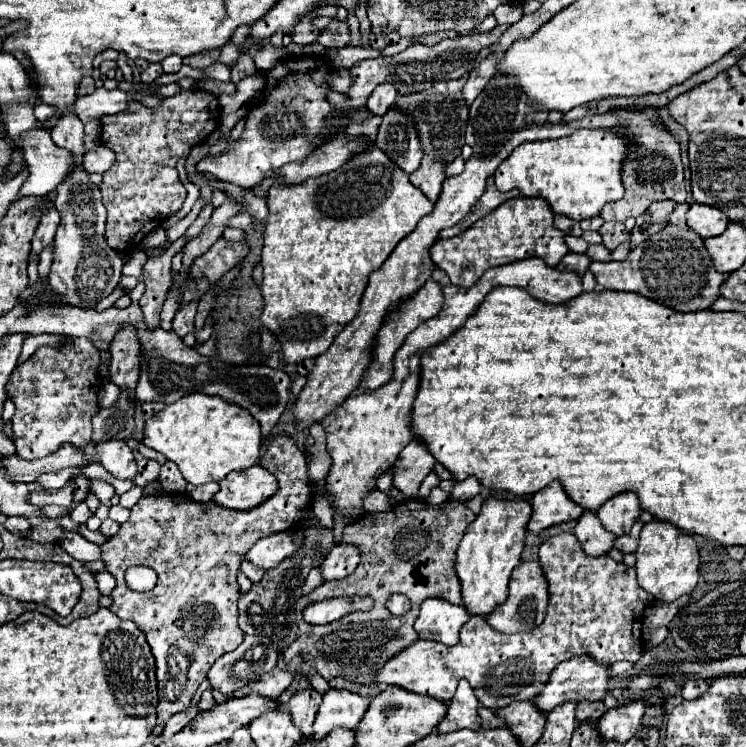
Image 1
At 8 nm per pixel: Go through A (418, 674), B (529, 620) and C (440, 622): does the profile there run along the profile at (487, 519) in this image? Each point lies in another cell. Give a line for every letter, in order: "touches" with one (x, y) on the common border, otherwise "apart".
A: touches (478, 615)
B: touches (508, 590)
C: touches (466, 609)

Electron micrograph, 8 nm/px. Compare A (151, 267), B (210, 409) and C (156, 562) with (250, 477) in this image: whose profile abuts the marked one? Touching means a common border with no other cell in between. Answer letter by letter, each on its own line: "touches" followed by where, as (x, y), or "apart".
A: apart
B: touches (238, 470)
C: touches (262, 501)

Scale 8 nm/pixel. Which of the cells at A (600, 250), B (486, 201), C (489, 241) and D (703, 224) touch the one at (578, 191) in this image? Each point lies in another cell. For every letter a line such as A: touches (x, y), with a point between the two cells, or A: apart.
A: apart
B: touches (498, 189)
C: touches (543, 199)
D: apart

